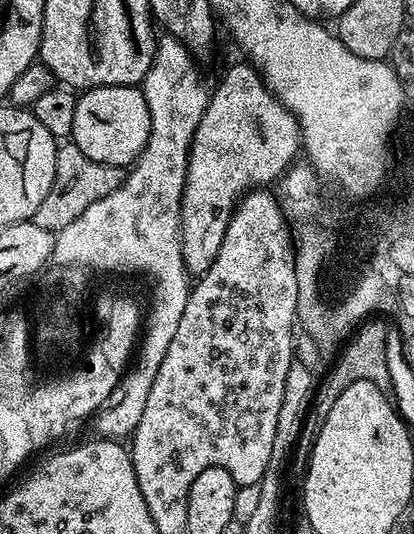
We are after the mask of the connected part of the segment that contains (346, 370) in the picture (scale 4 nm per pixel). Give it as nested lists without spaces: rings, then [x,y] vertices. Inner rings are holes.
[[[377,317],[369,318],[367,321],[361,322],[359,326],[352,331],[350,338],[345,342],[346,347],[339,355],[332,369],[327,373],[321,387],[320,384],[313,392],[312,402],[309,403],[308,412],[304,416],[303,429],[299,433],[299,441],[296,444],[291,459],[290,469],[297,475],[303,474],[307,470],[309,457],[312,454],[313,445],[317,441],[318,433],[325,423],[326,417],[329,416],[330,410],[334,407],[334,403],[338,397],[349,388],[354,381],[370,381],[374,385],[378,385],[378,389],[383,395],[391,396],[392,389],[390,383],[389,368],[386,366],[386,339],[389,324],[383,323]]]

